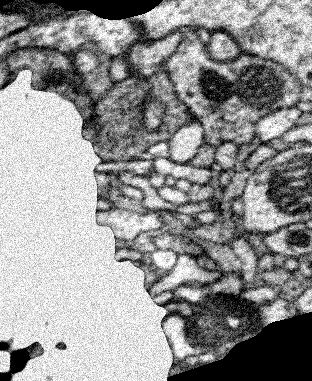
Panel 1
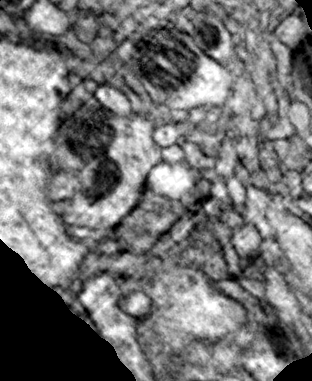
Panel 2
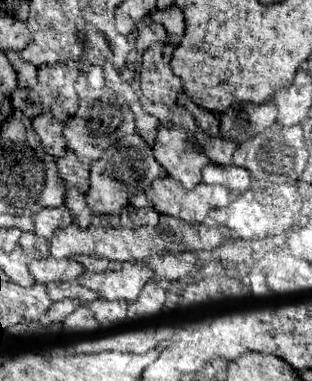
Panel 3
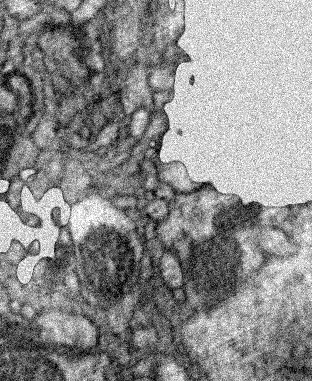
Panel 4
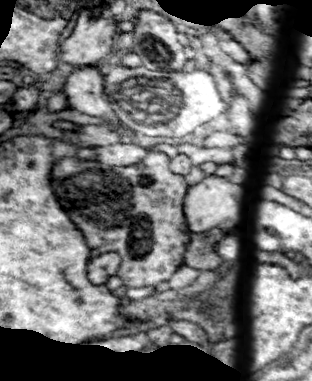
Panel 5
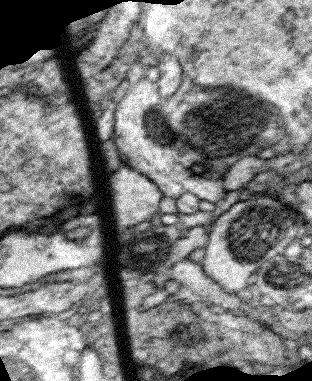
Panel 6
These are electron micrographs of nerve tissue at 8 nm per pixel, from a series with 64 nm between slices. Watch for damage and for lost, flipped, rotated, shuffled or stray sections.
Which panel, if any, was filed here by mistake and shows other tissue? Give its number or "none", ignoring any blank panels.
3

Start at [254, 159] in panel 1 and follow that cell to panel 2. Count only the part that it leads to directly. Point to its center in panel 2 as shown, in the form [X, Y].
[129, 80]

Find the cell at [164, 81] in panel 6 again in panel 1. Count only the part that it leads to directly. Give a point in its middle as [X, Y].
[223, 45]

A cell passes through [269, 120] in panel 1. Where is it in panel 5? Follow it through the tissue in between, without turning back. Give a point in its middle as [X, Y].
[122, 155]

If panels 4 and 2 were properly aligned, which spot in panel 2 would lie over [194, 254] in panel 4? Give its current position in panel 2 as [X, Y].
[107, 125]

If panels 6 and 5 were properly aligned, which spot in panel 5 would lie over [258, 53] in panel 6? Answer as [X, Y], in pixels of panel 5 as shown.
[24, 233]

